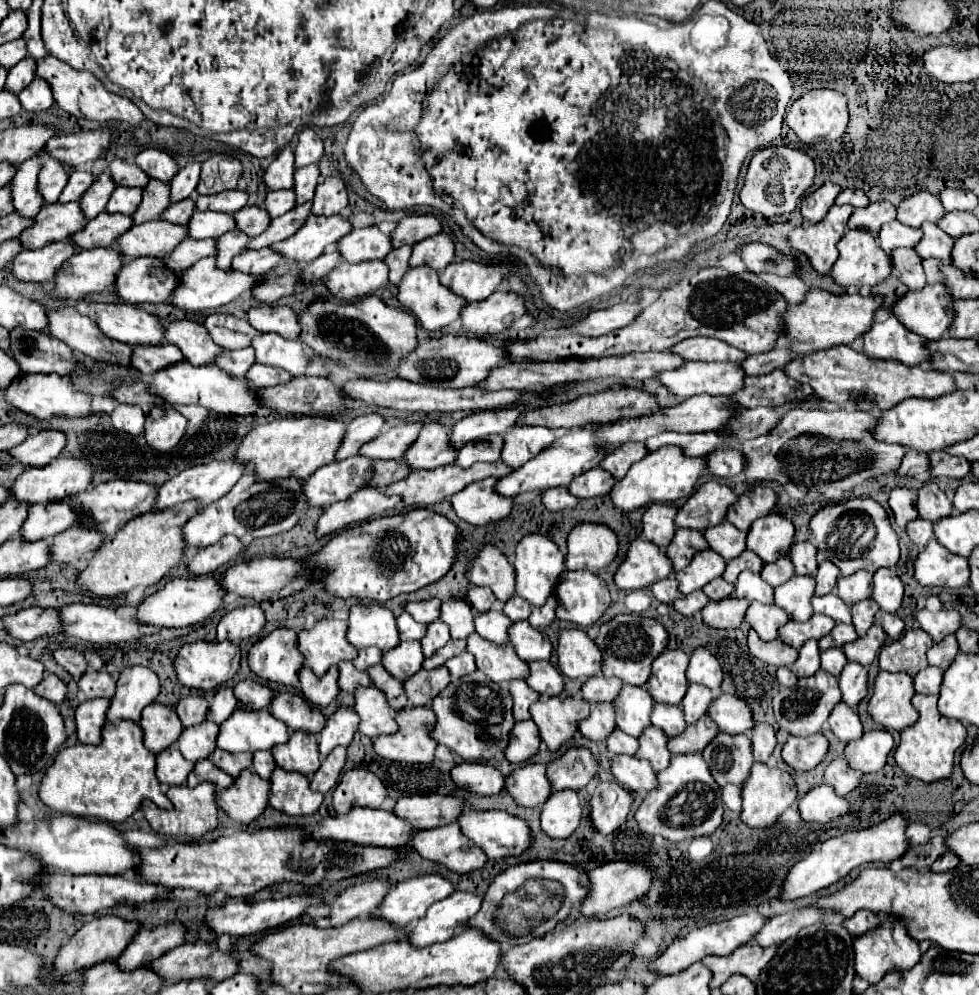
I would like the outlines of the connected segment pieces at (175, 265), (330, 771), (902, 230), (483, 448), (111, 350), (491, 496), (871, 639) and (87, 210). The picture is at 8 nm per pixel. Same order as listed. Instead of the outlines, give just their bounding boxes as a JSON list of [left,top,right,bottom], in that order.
[[164,238,216,272],[310,746,346,794],[878,220,922,252],[456,435,503,468],[48,308,132,366],[450,478,512,526],[844,624,886,666],[80,172,116,220]]

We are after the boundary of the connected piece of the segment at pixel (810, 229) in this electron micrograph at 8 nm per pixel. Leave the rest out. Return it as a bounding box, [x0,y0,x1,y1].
[788,204,852,276]

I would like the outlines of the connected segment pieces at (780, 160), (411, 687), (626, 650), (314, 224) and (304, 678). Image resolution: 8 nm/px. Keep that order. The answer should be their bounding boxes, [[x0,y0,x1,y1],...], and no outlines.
[[740,146,814,218],[404,666,450,706],[594,614,668,686],[270,216,352,262],[298,666,340,708]]

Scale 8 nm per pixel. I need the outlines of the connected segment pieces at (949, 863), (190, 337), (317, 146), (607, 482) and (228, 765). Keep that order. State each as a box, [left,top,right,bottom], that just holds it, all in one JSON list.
[[930,852,960,872],[166,320,224,366],[294,128,324,168],[568,466,614,498],[210,748,252,778]]

